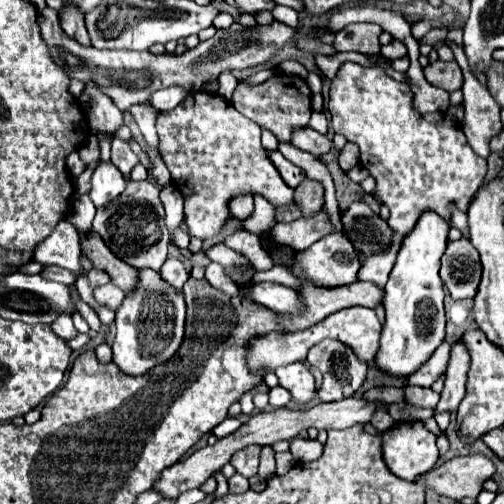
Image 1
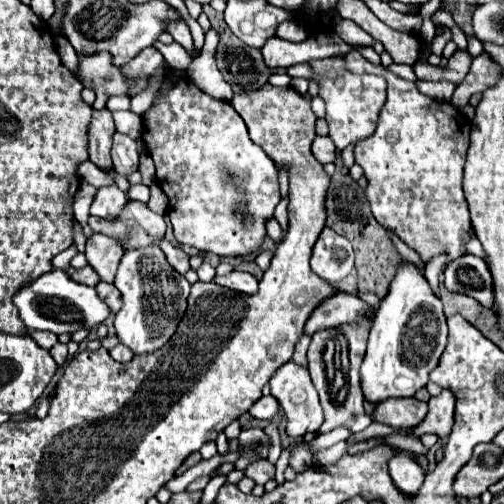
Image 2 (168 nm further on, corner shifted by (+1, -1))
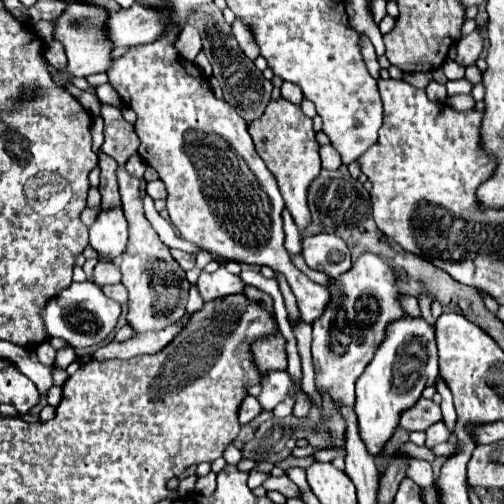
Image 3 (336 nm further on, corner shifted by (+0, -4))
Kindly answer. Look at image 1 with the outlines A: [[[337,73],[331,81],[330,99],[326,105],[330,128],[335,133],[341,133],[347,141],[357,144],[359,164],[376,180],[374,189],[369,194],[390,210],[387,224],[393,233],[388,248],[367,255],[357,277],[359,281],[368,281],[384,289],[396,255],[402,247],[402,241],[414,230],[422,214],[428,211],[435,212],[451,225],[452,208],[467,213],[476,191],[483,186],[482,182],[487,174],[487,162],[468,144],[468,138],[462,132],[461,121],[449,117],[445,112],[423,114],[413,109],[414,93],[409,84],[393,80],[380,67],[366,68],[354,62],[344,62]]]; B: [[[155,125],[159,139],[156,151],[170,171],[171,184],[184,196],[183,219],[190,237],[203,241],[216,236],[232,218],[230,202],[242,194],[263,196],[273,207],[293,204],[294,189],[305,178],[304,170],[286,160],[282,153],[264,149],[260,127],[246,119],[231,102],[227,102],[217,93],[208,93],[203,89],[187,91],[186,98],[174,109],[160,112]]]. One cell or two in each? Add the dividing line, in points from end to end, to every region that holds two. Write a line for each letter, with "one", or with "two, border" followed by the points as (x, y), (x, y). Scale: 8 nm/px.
A: one
B: two, border (268, 151), (269, 159), (279, 175), (293, 189)

